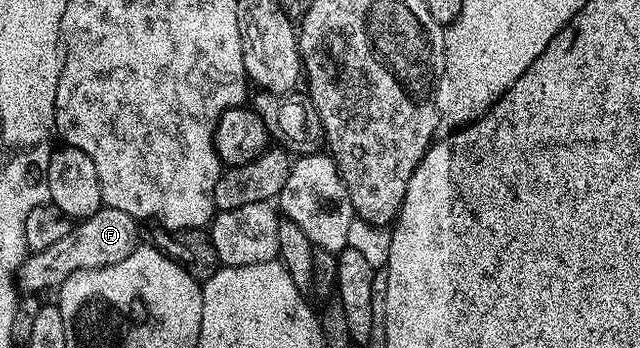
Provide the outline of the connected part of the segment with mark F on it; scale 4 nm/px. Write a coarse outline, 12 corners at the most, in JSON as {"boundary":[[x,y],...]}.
{"boundary":[[98,208],[18,267],[22,294],[124,262],[139,221]]}

